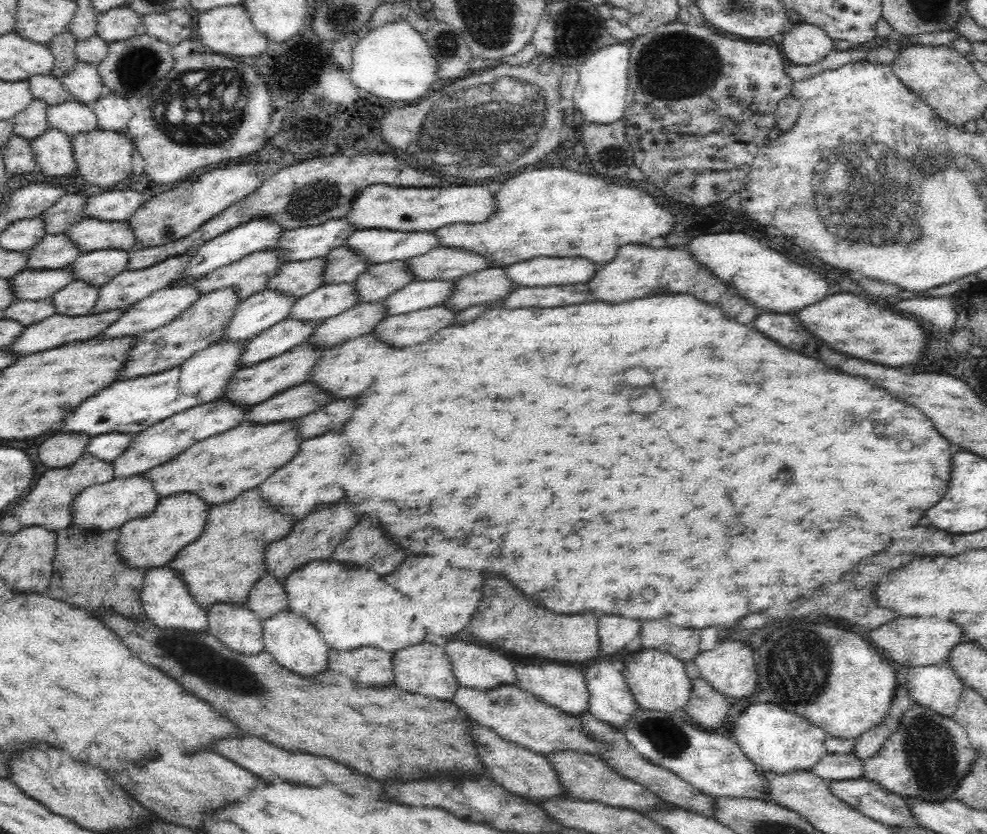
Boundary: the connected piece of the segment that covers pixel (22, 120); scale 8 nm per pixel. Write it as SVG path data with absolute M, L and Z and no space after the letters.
M34 99L33 102L18 115L14 116L13 134L31 141L49 127L47 119L48 105L44 101Z

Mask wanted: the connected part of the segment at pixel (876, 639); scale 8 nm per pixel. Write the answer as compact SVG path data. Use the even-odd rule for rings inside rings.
M898 618L871 632L874 646L882 648L889 661L902 666L932 666L948 662L956 645L963 642L962 630L950 620L938 618Z

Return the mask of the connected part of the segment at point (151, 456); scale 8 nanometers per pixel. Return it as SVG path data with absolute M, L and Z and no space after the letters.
M220 397L214 402L183 410L162 422L149 426L135 435L125 453L114 460L114 478L128 478L133 474L147 472L156 466L170 462L196 442L240 426L246 420L250 408L250 406L240 406L234 401Z

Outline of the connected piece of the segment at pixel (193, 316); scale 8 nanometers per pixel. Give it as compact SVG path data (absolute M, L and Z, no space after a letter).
M226 286L202 294L198 301L170 324L138 335L135 347L130 351L128 362L119 374L119 380L171 370L187 361L199 350L218 343L227 331L235 308L241 302L239 290L235 286Z

